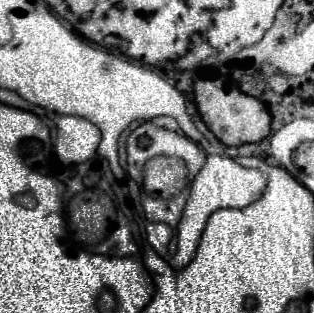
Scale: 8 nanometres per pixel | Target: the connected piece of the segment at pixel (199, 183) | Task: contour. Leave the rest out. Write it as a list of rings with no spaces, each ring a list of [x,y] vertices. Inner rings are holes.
[[[208,156],[206,164],[202,166],[202,170],[196,174],[196,178],[192,182],[190,198],[186,202],[182,220],[176,228],[178,242],[176,256],[170,262],[172,268],[180,270],[180,268],[190,264],[190,260],[196,254],[202,230],[206,226],[206,220],[214,210],[218,210],[218,208],[244,208],[262,196],[264,186],[266,186],[266,174],[264,172],[252,170],[252,168],[242,168],[232,158]]]

